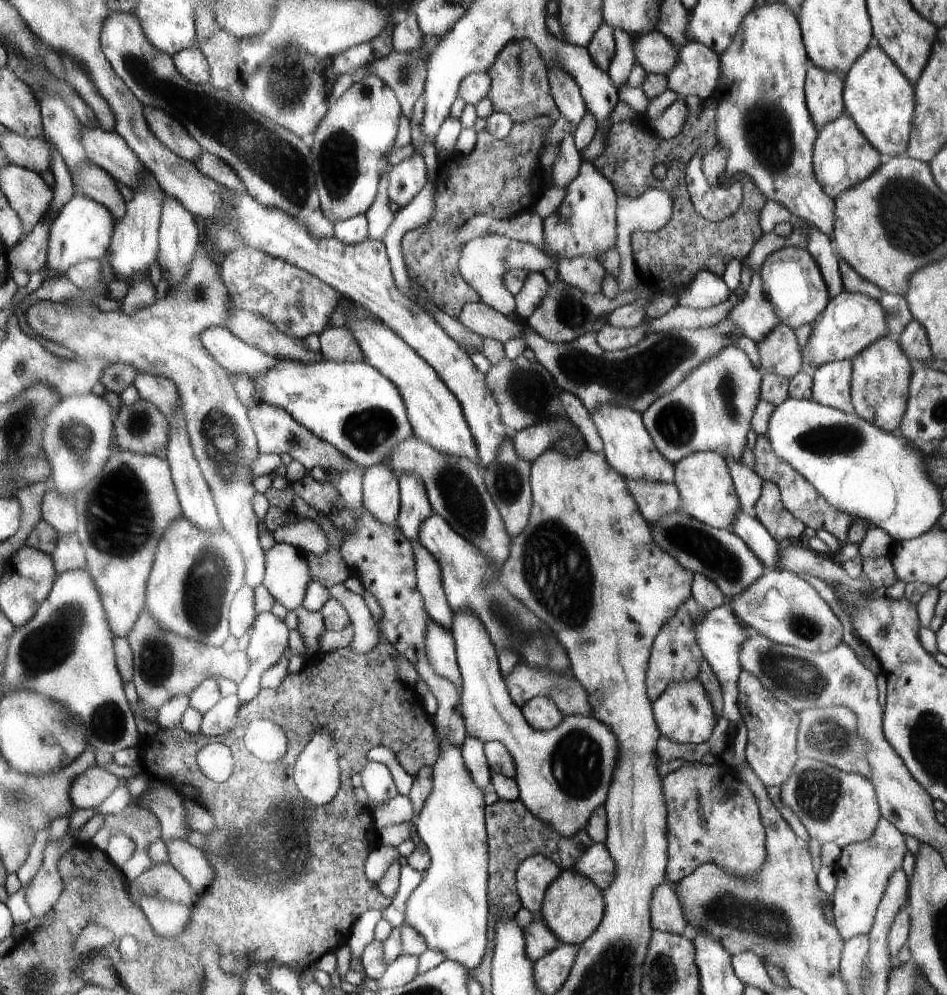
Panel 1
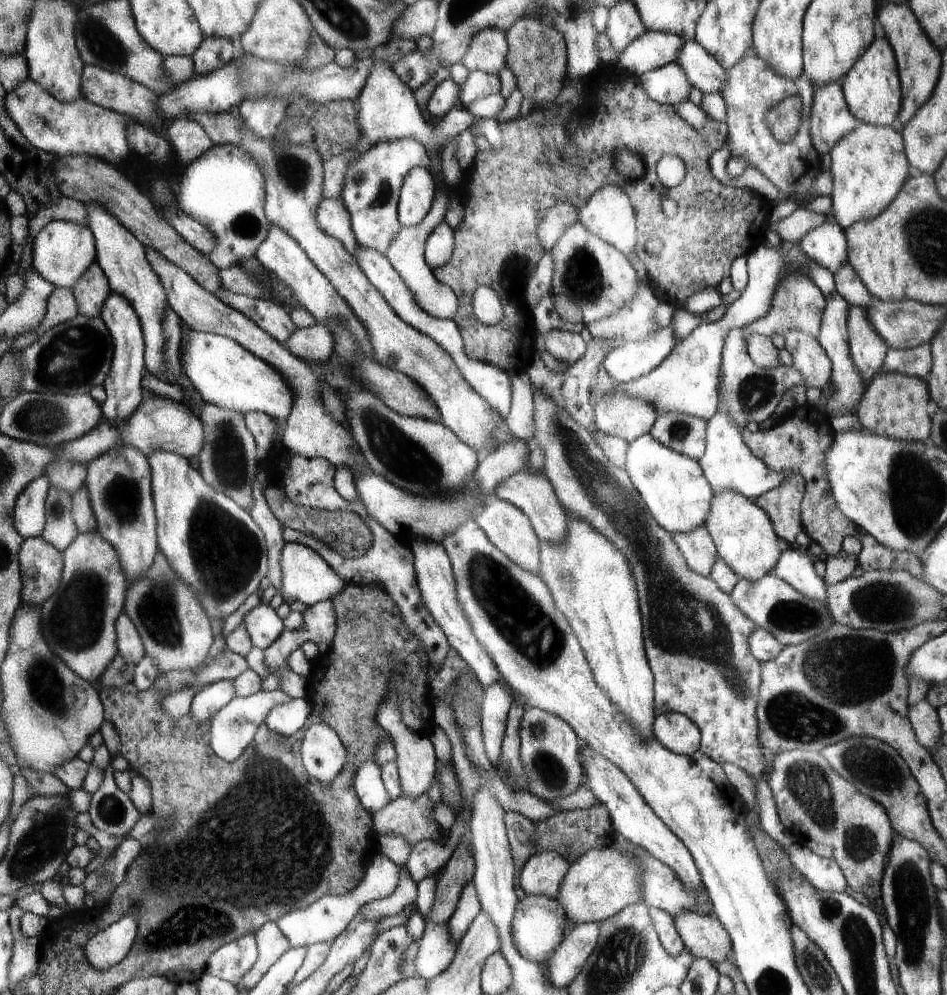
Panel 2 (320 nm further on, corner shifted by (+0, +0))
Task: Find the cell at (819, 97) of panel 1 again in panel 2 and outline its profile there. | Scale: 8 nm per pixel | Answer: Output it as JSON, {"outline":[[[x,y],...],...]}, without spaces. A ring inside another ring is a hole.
{"outline":[[[825,84],[816,88],[807,126],[812,144],[823,158],[858,124],[846,103],[845,94],[842,94],[838,84]]]}

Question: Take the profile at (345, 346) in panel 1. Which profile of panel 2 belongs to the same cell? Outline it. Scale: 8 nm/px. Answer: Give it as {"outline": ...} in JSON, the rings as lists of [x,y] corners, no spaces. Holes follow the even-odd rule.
{"outline":[[[316,323],[306,329],[298,329],[285,341],[284,346],[306,362],[327,362],[334,356],[336,336],[326,326]]]}

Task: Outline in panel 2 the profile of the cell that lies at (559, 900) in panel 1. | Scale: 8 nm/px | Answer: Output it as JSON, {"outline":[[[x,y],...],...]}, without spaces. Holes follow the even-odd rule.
{"outline":[[[611,847],[590,849],[569,865],[569,872],[565,876],[557,900],[565,908],[568,921],[573,926],[582,923],[601,924],[642,899],[638,884],[638,866],[628,856],[616,852]]]}

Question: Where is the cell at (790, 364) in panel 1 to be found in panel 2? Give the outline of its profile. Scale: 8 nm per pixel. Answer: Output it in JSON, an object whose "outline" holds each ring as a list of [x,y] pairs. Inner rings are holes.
{"outline":[[[796,329],[782,334],[785,348],[794,360],[794,366],[803,374],[806,387],[822,390],[831,380],[831,362],[817,338]]]}

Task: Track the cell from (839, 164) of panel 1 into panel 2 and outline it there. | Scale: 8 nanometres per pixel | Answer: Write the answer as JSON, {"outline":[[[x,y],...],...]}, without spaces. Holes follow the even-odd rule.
{"outline":[[[863,122],[829,152],[825,159],[833,176],[832,212],[844,230],[858,221],[876,219],[900,194],[911,171],[904,145],[894,126]]]}

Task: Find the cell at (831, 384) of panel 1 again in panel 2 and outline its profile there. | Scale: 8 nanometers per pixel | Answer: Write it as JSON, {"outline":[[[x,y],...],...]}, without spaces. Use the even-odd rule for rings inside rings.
{"outline":[[[849,304],[848,320],[849,349],[854,364],[860,369],[865,382],[869,383],[882,372],[890,348],[881,333],[874,328],[867,308]]]}

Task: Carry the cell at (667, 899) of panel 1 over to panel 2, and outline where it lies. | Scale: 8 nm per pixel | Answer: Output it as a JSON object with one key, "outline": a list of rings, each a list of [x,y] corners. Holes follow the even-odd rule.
{"outline":[[[688,911],[674,916],[674,920],[682,940],[685,941],[685,947],[693,957],[705,958],[717,964],[732,956],[729,933],[716,916]]]}

